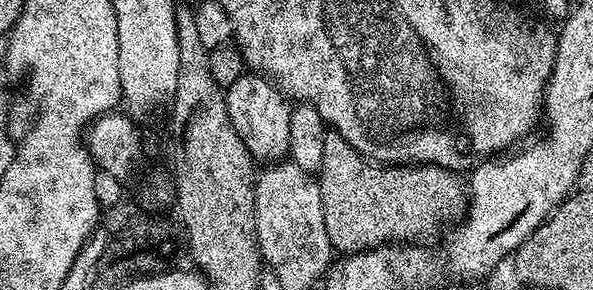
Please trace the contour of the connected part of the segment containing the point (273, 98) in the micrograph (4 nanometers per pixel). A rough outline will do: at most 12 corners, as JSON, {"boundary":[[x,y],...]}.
{"boundary":[[261,74],[225,89],[236,134],[258,162],[290,151],[287,97]]}

